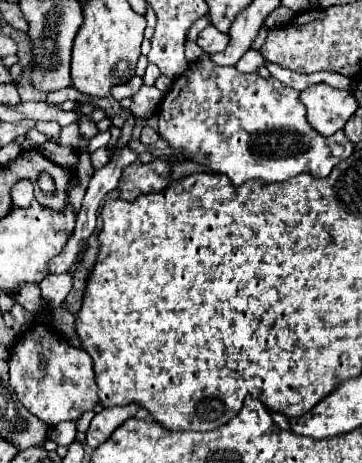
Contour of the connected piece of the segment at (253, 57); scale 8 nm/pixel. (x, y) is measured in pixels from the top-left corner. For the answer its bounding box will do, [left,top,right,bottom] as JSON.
[235,50,267,72]

